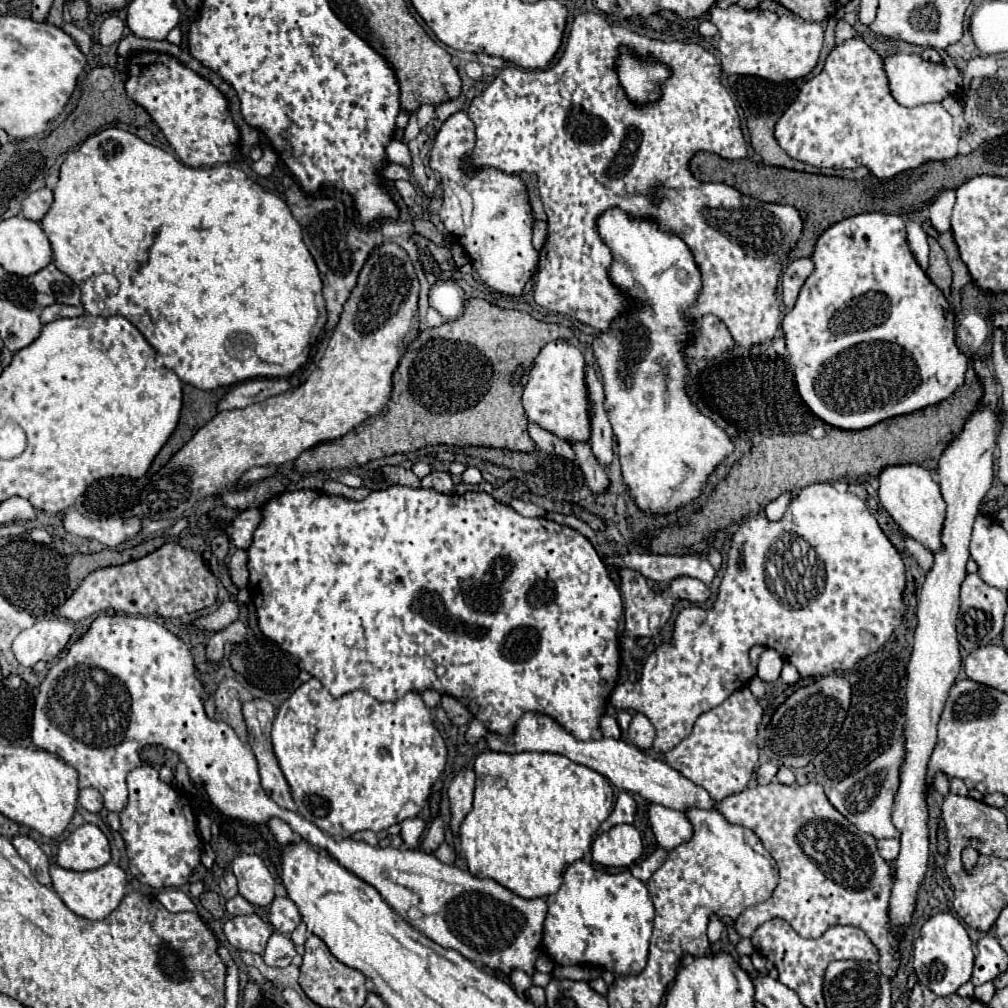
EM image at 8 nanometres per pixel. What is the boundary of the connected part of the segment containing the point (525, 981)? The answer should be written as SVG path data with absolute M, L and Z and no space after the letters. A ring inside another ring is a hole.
M516 969L510 973L510 981L518 994L524 993L532 986L532 979L525 972Z

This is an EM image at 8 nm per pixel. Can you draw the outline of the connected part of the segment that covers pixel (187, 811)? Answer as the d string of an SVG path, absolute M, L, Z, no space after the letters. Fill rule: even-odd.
M144 763L128 773L128 805L120 811L120 835L126 843L126 855L130 861L130 873L142 883L150 885L152 889L166 889L166 887L180 887L186 885L194 867L200 863L200 837L196 835L196 815L190 803L182 803L180 791L160 779L156 767Z

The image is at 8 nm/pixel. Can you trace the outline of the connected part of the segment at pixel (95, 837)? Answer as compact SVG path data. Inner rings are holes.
M90 823L72 831L60 845L56 863L70 871L92 871L110 861L110 845L106 835Z

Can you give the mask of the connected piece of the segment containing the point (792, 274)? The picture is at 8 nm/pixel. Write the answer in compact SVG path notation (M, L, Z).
M810 257L796 259L784 269L784 273L782 273L782 303L788 309L794 307L798 291L804 285L804 281L808 279L808 275L812 273L812 269L814 269L814 263Z

